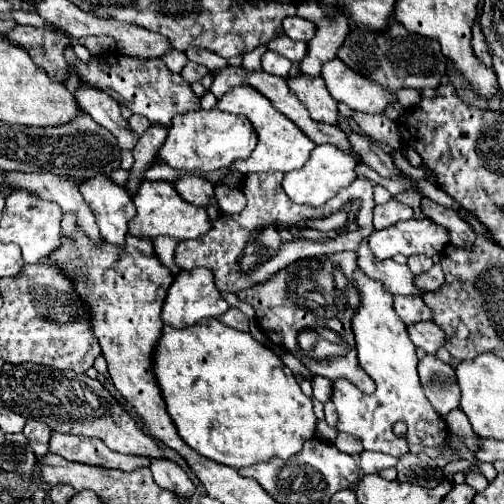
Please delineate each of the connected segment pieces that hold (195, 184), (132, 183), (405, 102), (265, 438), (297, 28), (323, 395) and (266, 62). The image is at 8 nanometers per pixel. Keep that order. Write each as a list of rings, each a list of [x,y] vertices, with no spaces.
[[[187,174],[183,176],[179,182],[177,182],[177,190],[179,194],[195,204],[195,206],[203,206],[207,208],[209,204],[215,204],[215,194],[213,194],[213,184],[199,178],[199,176],[193,176],[193,174]]]
[[[151,124],[147,134],[141,134],[137,146],[133,148],[135,164],[133,164],[133,170],[131,170],[131,178],[129,178],[129,182],[125,186],[131,196],[137,192],[143,172],[151,166],[151,162],[157,156],[157,152],[159,152],[165,138],[167,138],[167,130],[163,130],[163,126],[155,126],[155,124]]]
[[[397,90],[397,94],[395,96],[399,96],[399,104],[403,106],[403,108],[411,108],[411,106],[415,106],[417,102],[419,102],[419,98],[421,98],[421,94],[417,92],[417,90]]]
[[[205,318],[191,330],[163,326],[161,338],[153,350],[153,372],[179,436],[201,456],[219,464],[243,468],[273,456],[291,458],[301,450],[303,440],[309,440],[315,432],[317,418],[311,398],[301,392],[293,372],[273,350],[257,342],[249,332],[227,328],[217,318]]]
[[[291,16],[291,18],[285,18],[283,20],[283,34],[289,36],[291,40],[303,40],[303,42],[309,42],[315,34],[315,24],[305,20],[305,18],[299,18],[299,16]]]
[[[313,376],[311,386],[313,386],[313,396],[315,396],[319,402],[327,402],[327,400],[329,400],[329,396],[331,396],[331,380],[329,380],[329,378]]]
[[[265,52],[265,54],[261,56],[261,68],[263,68],[265,72],[269,72],[269,74],[287,78],[289,72],[291,72],[291,66],[293,66],[293,64],[291,64],[287,58],[283,58],[283,56],[275,54],[275,52]]]

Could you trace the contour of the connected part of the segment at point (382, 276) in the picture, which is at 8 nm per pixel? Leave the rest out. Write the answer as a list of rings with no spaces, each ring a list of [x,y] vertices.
[[[367,238],[359,244],[357,252],[357,266],[373,280],[383,282],[383,286],[393,294],[401,296],[423,296],[425,292],[417,290],[413,284],[413,274],[405,264],[397,264],[393,260],[377,262],[377,258],[371,254],[371,248],[367,246]]]

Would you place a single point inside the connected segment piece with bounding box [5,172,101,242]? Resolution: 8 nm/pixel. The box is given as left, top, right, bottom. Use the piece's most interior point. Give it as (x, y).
(59, 189)

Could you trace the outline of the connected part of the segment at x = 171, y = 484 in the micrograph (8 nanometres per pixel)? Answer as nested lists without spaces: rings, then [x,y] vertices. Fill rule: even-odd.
[[[151,460],[151,472],[155,482],[163,488],[163,490],[171,490],[173,494],[181,496],[181,498],[191,498],[195,492],[195,484],[189,480],[189,476],[171,460]]]

